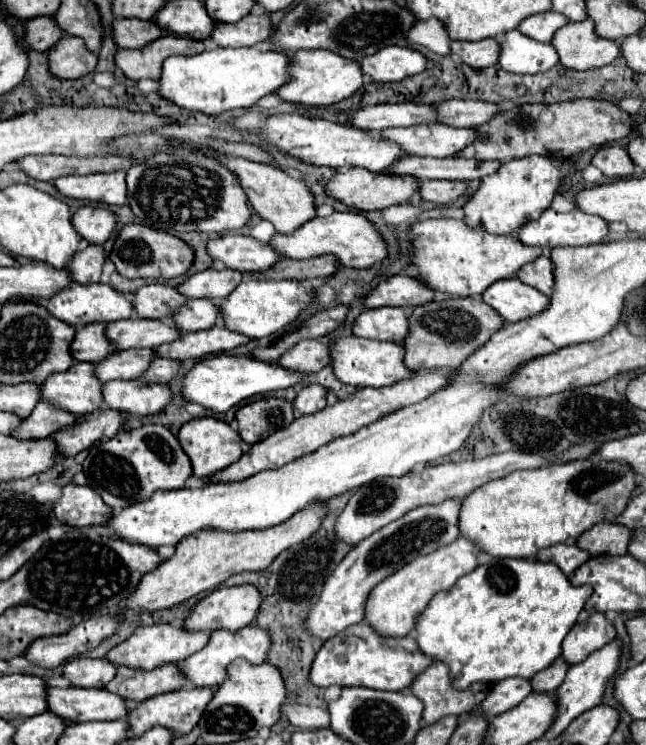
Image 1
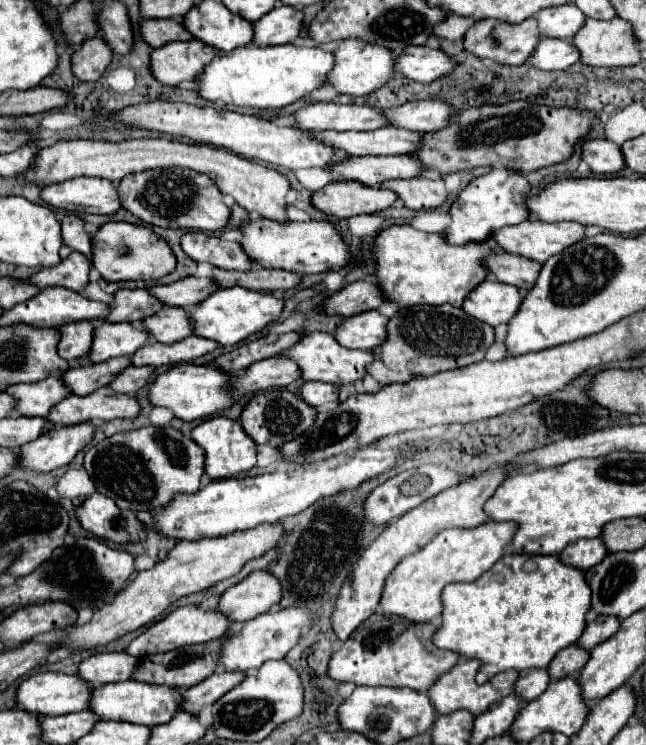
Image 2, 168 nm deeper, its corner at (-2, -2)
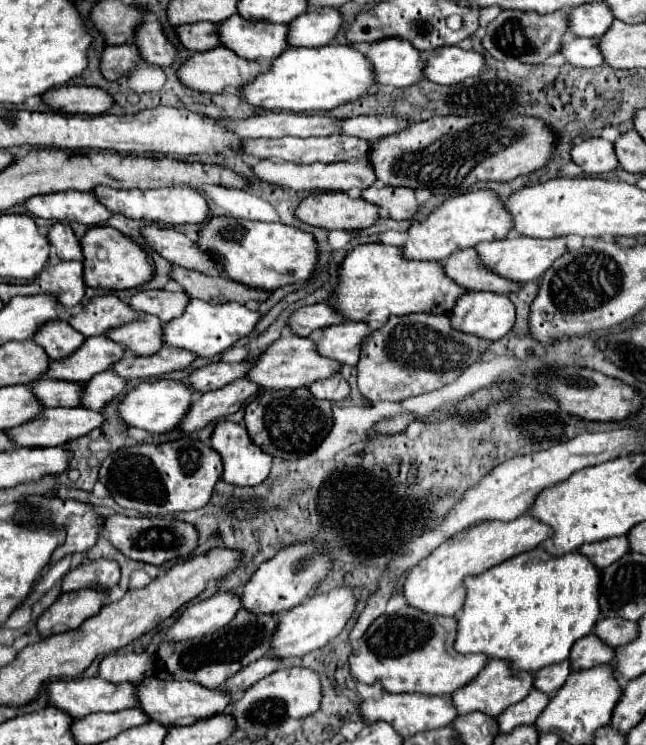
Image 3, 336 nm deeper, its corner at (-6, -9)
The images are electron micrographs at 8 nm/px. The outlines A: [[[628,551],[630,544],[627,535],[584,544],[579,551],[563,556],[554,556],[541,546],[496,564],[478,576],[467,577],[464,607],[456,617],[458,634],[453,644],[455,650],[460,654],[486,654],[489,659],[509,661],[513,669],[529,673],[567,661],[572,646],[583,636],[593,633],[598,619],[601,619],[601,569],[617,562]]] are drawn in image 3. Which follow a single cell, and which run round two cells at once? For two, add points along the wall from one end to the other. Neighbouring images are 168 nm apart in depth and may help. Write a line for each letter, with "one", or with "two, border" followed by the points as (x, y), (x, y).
A: two, border (578, 551), (583, 553), (600, 569)

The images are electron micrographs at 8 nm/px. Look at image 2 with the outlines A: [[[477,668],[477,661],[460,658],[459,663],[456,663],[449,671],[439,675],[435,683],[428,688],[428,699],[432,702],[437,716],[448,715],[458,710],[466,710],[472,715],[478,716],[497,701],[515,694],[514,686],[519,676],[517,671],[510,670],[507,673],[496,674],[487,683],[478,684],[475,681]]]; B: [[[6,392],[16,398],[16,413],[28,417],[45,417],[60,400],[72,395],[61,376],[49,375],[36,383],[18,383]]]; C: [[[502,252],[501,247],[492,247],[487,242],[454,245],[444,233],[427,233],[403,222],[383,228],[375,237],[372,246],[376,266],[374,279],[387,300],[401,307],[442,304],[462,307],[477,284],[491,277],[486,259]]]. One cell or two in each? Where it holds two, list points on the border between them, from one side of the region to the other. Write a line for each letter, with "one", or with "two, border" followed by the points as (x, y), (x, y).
A: one
B: one
C: one

